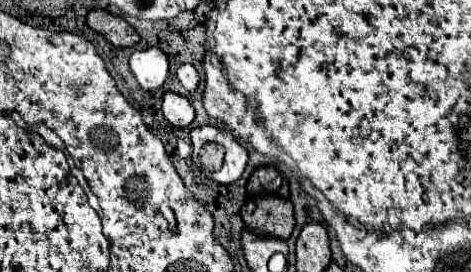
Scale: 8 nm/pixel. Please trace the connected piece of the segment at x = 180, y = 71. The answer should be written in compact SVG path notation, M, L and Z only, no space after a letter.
M180 65L178 69L176 69L176 75L178 75L178 81L192 93L192 91L196 91L196 87L198 87L198 83L200 83L200 75L198 75L198 71L192 67L192 65Z

